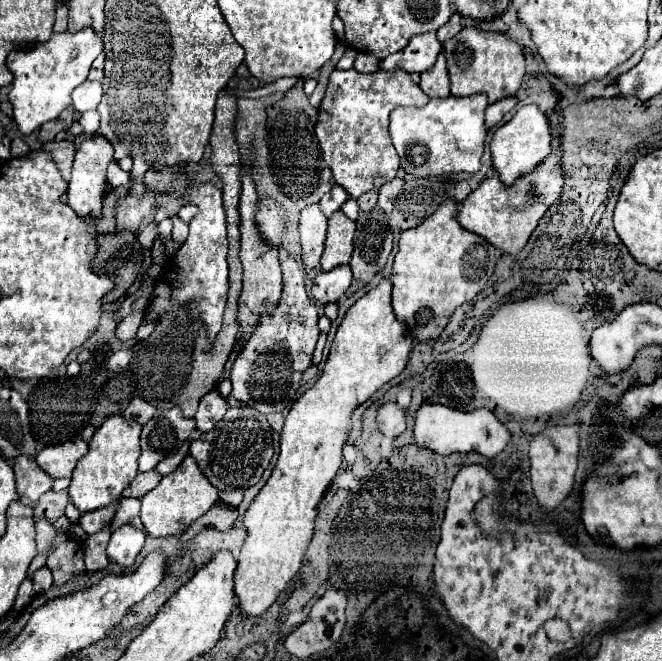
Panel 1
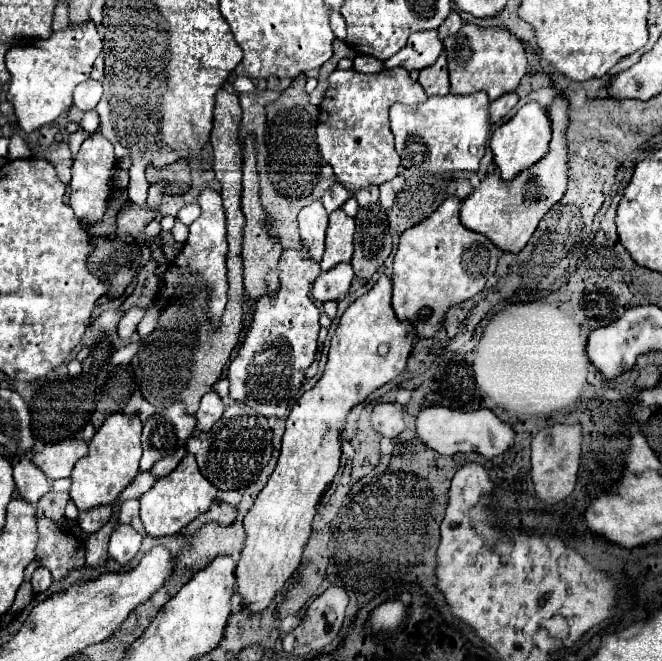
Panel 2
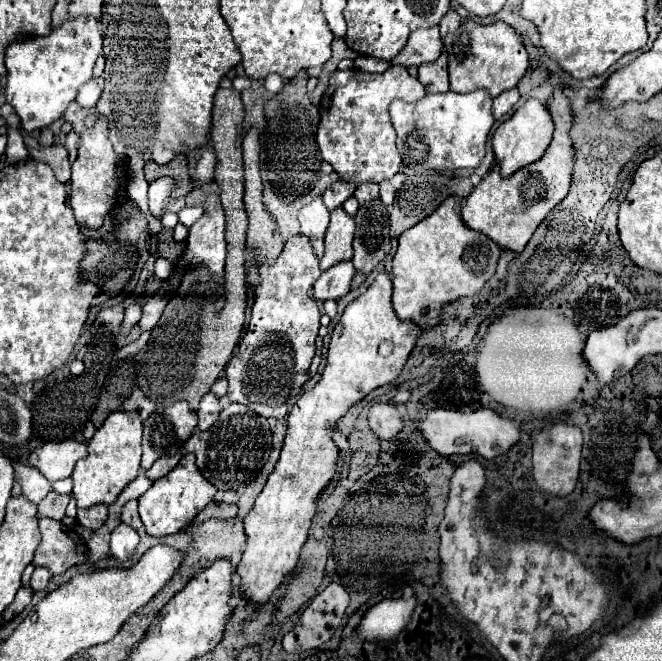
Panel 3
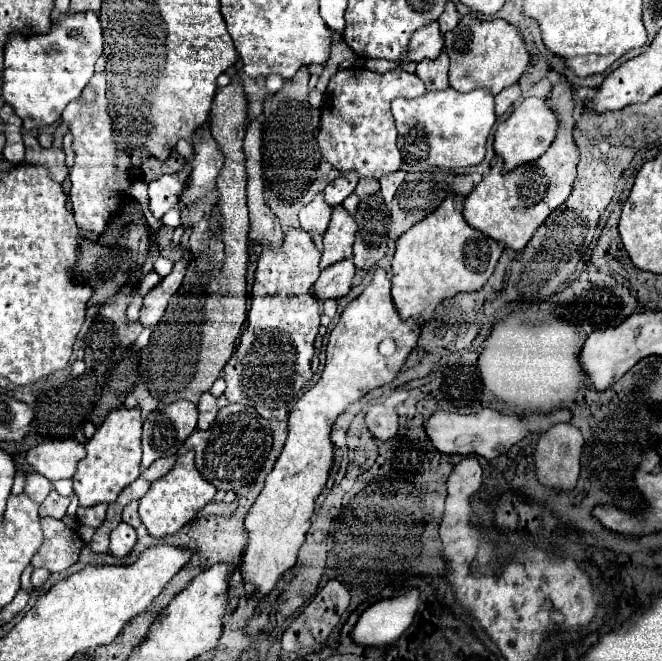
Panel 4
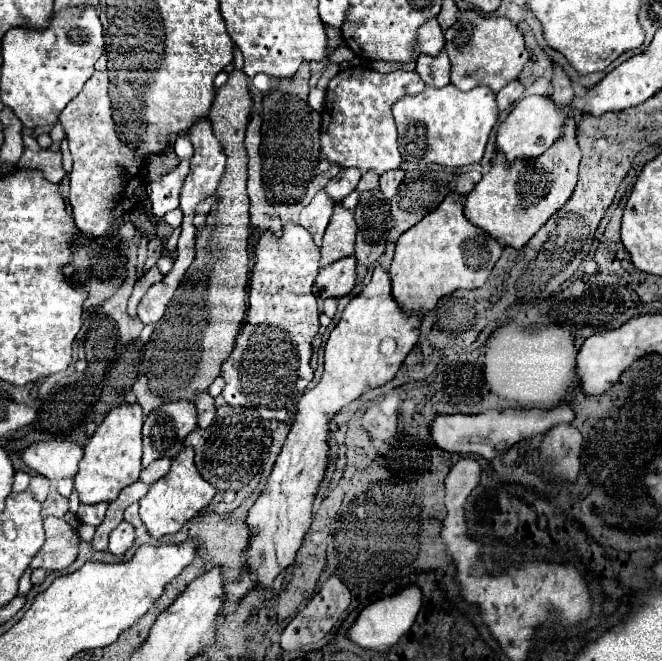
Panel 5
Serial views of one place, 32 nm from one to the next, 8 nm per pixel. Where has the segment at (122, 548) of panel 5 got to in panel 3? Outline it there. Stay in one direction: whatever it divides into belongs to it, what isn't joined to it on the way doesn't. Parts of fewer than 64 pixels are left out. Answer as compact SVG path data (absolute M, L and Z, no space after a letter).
M120 524L110 536L110 556L114 556L120 562L126 562L132 558L138 544L140 544L138 532L128 524Z

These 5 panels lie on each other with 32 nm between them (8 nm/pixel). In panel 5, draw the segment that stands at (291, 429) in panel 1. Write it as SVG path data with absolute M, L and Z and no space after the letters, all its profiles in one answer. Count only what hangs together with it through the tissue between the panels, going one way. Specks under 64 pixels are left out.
M376 266L370 284L348 302L340 322L330 332L324 350L324 374L320 382L298 400L286 444L268 476L266 488L248 510L246 524L252 536L246 550L246 564L260 588L272 588L274 578L294 564L296 552L310 528L312 502L328 466L328 424L346 404L390 382L416 344L418 334L420 318L404 316L390 294L388 274Z

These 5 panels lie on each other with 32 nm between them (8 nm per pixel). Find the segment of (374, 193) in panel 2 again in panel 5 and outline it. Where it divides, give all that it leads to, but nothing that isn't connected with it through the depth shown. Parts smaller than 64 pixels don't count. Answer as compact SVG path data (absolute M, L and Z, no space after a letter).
M368 172L362 176L362 180L358 182L356 190L358 192L366 192L366 190L376 190L378 188L378 176L374 172Z

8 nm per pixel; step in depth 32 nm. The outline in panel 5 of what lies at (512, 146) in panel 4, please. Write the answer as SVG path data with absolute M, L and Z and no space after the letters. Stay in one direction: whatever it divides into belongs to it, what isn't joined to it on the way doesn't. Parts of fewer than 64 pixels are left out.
M526 96L498 126L496 150L506 156L508 164L514 164L516 160L538 158L554 144L562 128L564 128L564 108L556 108L556 104L552 104L552 98L548 96Z

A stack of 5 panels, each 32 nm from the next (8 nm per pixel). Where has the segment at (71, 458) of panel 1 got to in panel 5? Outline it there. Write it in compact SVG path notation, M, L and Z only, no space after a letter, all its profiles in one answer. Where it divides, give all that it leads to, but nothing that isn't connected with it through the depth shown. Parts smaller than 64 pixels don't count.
M48 440L28 446L22 452L22 460L40 476L48 480L72 478L78 470L78 462L84 456L80 444L72 440Z

